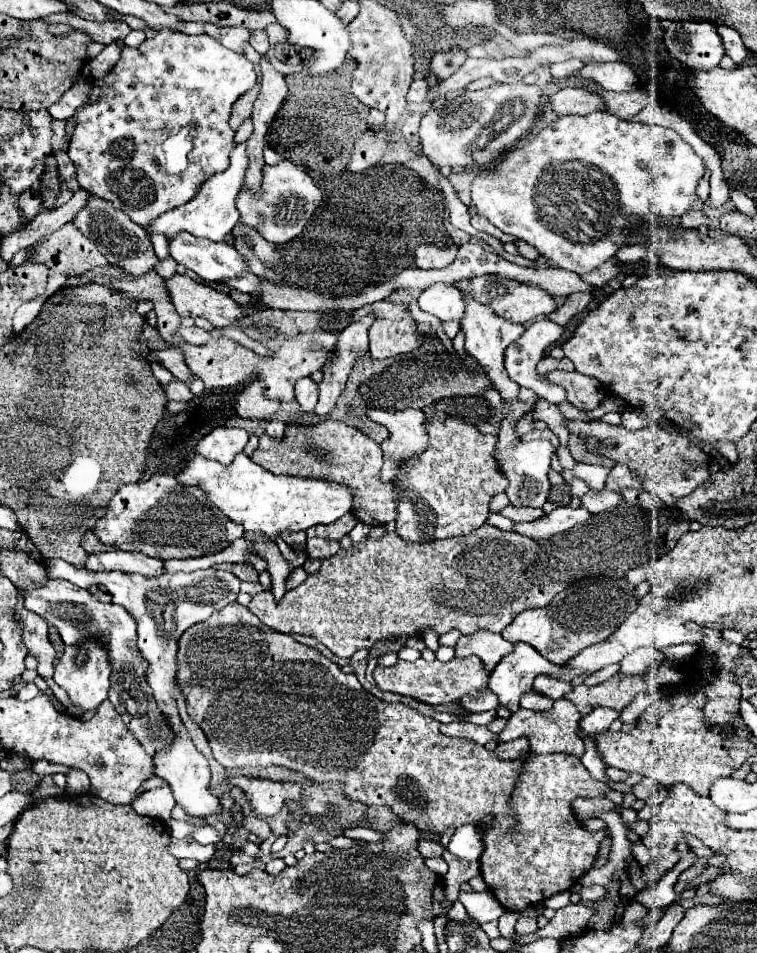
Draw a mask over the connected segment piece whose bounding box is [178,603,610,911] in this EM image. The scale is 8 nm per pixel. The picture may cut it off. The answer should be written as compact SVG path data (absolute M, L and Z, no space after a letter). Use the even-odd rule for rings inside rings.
M238 603L226 605L226 609L214 613L206 623L198 623L198 625L186 629L186 633L178 639L178 683L182 685L180 691L184 693L192 721L208 737L214 759L228 769L252 767L252 765L268 767L274 763L274 765L282 765L288 769L296 769L314 781L342 781L344 793L350 799L360 801L364 805L388 805L400 819L414 821L414 825L418 825L420 831L430 831L430 833L438 833L438 835L442 835L444 829L450 825L454 825L456 829L464 823L478 823L480 825L484 817L490 817L492 823L486 825L486 831L484 831L486 835L484 835L484 853L482 853L480 873L482 873L488 889L496 895L496 899L502 903L504 909L522 911L526 907L534 907L536 903L542 903L544 899L548 899L560 891L568 891L594 865L600 843L607 836L604 830L588 833L586 829L580 827L580 821L572 813L572 801L576 797L604 797L604 791L610 789L610 785L592 779L578 757L566 757L566 753L534 757L534 753L528 753L526 757L520 757L514 761L500 761L494 755L494 751L486 751L482 745L474 745L472 741L446 737L440 733L438 721L424 717L418 711L414 711L412 707L406 707L402 703L384 703L384 701L376 699L374 695L370 695L362 689L356 675L342 673L340 667L336 663L332 663L328 657L324 657L322 653L318 653L312 647L296 643L290 635L266 629L266 625L262 625L262 621L258 621L258 617L254 617L248 611L248 607L242 607Z

